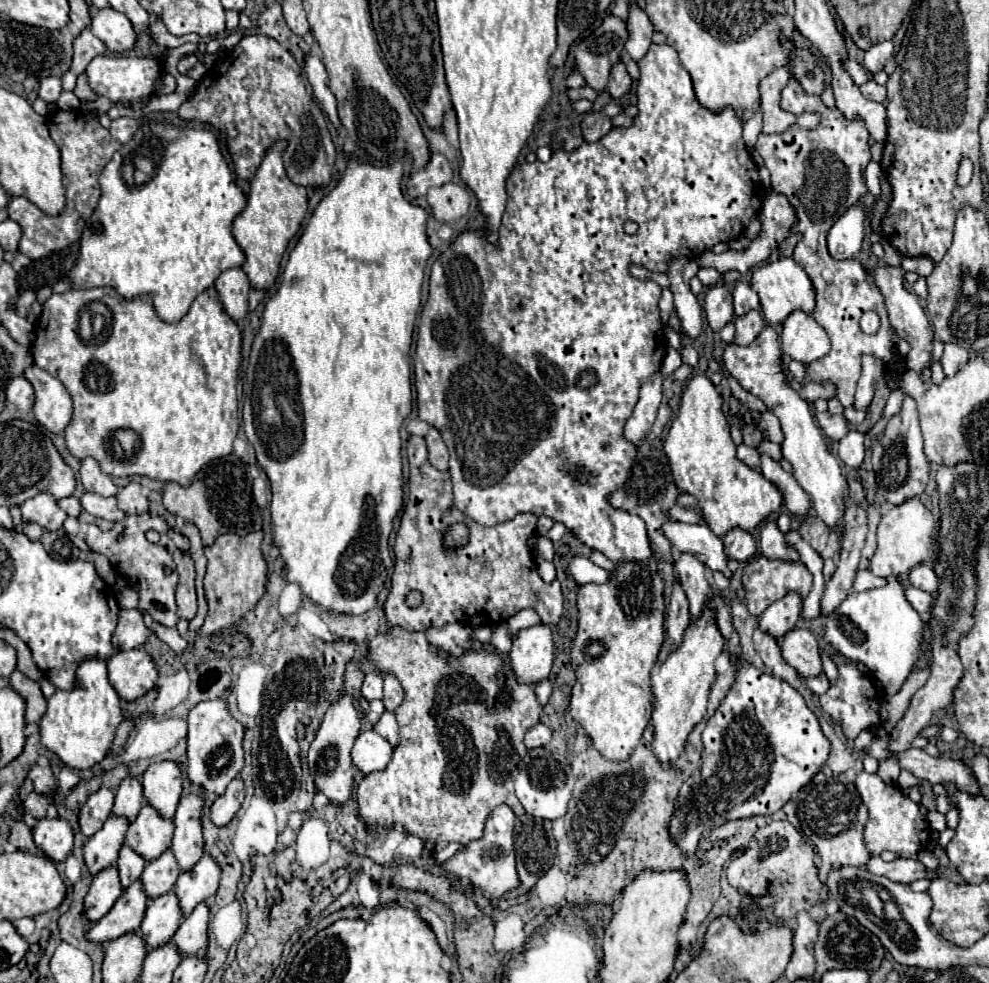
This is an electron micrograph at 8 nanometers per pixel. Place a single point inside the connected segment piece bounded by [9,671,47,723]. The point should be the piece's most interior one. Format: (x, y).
(28, 689)

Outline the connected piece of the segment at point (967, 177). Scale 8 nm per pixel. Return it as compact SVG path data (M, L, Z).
M963 157L957 172L957 185L963 187L969 184L973 174L973 164L967 157Z

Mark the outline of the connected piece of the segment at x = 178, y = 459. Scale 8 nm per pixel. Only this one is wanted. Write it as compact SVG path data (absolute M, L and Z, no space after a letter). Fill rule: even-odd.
M111 287L55 293L43 303L31 353L35 365L61 379L73 397L73 419L63 433L69 451L77 459L97 459L107 475L145 475L187 487L203 465L233 451L233 441L239 431L235 387L241 365L241 331L223 311L223 303L213 289L203 291L179 323L159 319L149 295L123 299ZM97 299L101 299L101 309L95 303ZM83 309L93 315L93 337L87 341L79 335Z

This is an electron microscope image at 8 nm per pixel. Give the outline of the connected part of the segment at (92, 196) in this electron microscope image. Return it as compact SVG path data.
M57 111L53 117L49 117L47 125L53 141L61 151L61 169L63 169L63 185L67 189L67 207L61 215L49 217L25 197L11 197L11 203L7 205L9 219L17 221L23 227L19 251L29 259L41 259L57 251L59 247L67 247L75 243L81 237L85 221L91 217L101 197L101 187L97 177L101 175L103 167L113 157L113 153L121 147L121 143L111 137L109 129L105 129L99 123L99 117L95 113Z

